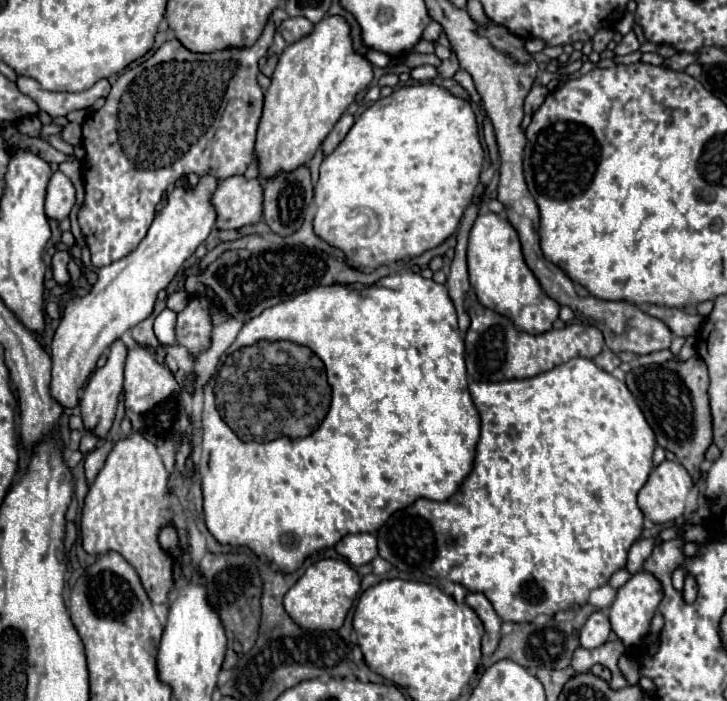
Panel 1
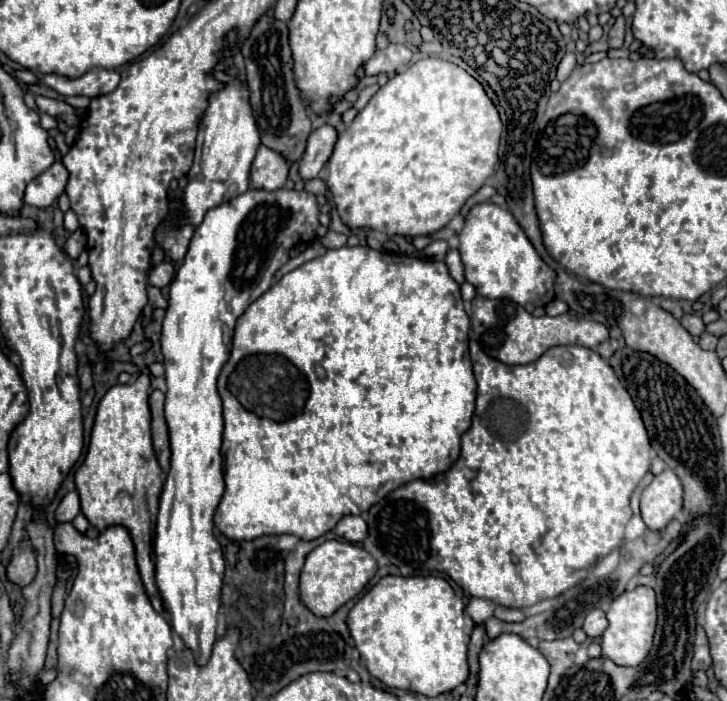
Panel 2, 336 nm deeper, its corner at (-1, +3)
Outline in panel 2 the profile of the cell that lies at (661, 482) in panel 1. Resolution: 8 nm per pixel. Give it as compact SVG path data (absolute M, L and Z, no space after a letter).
M665 469L655 475L651 485L641 493L641 517L649 529L663 529L679 511L683 503L683 487L679 477Z

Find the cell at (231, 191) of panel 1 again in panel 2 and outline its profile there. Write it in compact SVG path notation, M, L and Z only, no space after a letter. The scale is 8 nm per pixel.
M261 145L251 165L251 187L277 191L285 187L287 173L289 173L289 165L285 165L285 159L279 153L273 153L271 149Z

